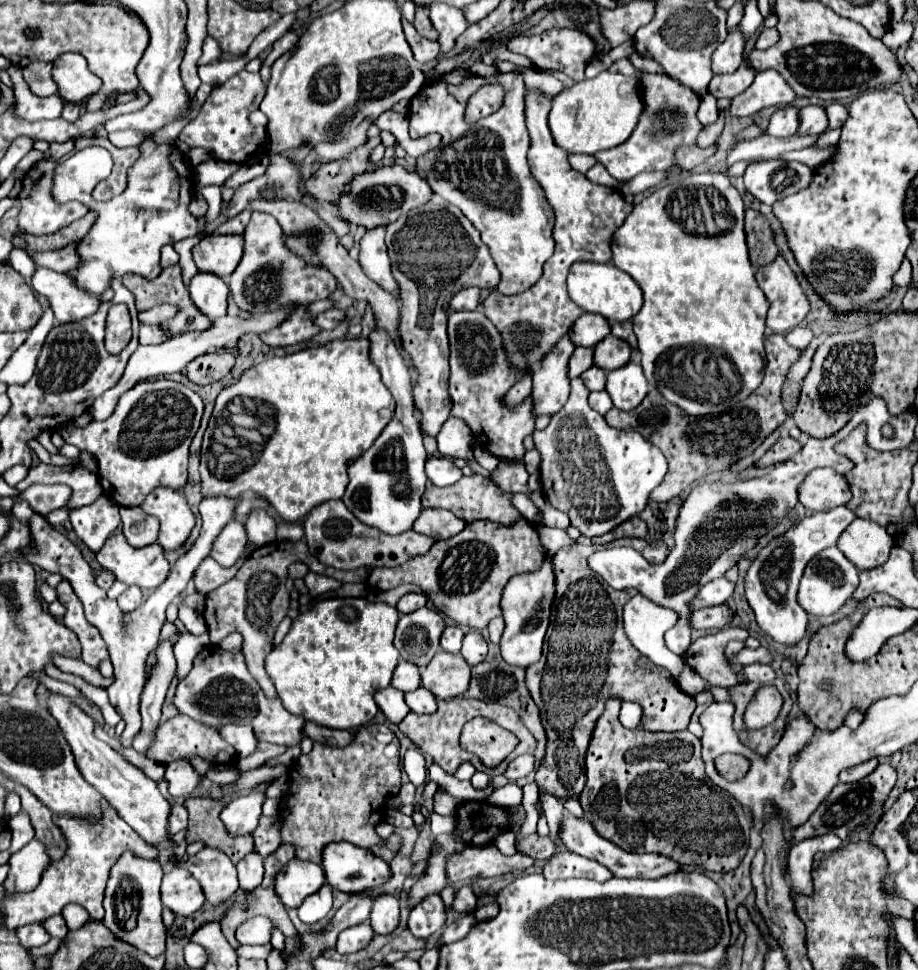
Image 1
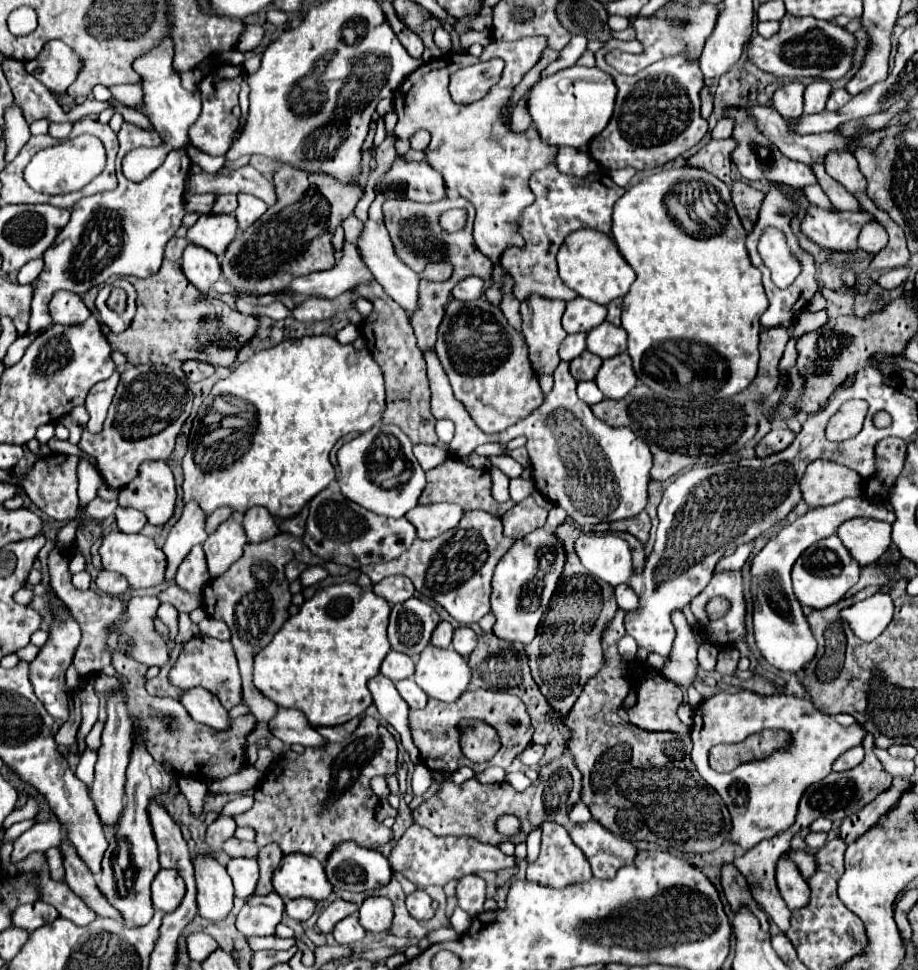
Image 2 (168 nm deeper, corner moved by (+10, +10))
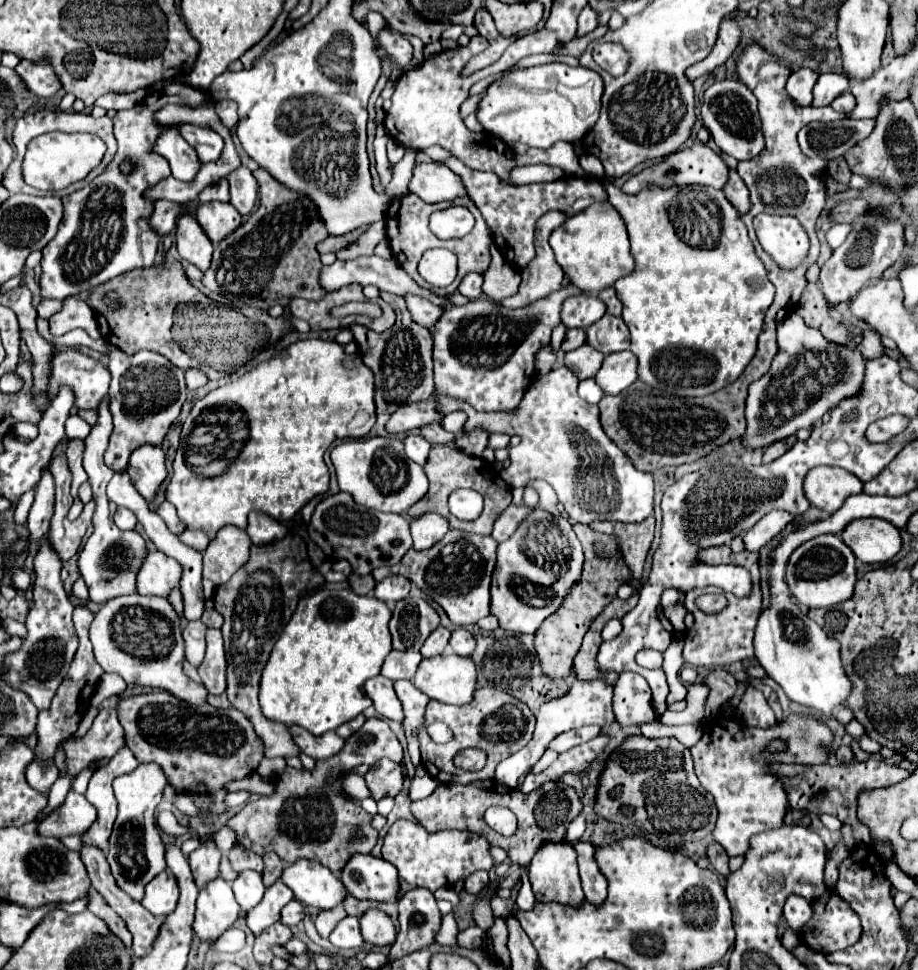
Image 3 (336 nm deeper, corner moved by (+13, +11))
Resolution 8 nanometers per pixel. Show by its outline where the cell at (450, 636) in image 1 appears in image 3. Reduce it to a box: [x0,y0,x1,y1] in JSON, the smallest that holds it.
[420,625,450,657]

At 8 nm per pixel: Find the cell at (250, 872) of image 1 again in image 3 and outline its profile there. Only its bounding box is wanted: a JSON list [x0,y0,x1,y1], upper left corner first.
[232,871,264,911]

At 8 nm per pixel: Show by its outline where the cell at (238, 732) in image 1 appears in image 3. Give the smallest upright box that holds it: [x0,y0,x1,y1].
[90,595,208,705]

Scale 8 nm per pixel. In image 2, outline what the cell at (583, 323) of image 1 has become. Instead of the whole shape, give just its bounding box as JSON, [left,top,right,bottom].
[563,296,607,334]

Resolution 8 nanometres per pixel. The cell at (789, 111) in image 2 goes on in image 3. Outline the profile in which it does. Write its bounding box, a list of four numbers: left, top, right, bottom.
[786,69,818,107]

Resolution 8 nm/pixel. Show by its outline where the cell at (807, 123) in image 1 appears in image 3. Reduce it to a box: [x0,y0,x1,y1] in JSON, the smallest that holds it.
[812,73,850,107]

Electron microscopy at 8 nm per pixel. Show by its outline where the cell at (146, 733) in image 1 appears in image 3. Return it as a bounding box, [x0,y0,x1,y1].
[108,765,168,901]

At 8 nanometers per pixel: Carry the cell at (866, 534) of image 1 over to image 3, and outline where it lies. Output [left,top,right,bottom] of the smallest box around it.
[842,519,900,563]

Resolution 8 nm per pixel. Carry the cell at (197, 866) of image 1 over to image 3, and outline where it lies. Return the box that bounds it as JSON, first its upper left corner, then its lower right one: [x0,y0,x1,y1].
[194,879,240,943]

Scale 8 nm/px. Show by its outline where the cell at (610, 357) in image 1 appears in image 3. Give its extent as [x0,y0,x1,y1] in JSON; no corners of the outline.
[586,313,630,355]

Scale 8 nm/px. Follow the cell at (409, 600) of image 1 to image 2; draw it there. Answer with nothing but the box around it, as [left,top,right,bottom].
[373,576,415,604]

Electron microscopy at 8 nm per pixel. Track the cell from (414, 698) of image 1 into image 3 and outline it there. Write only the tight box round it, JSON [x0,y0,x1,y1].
[394,681,428,767]

